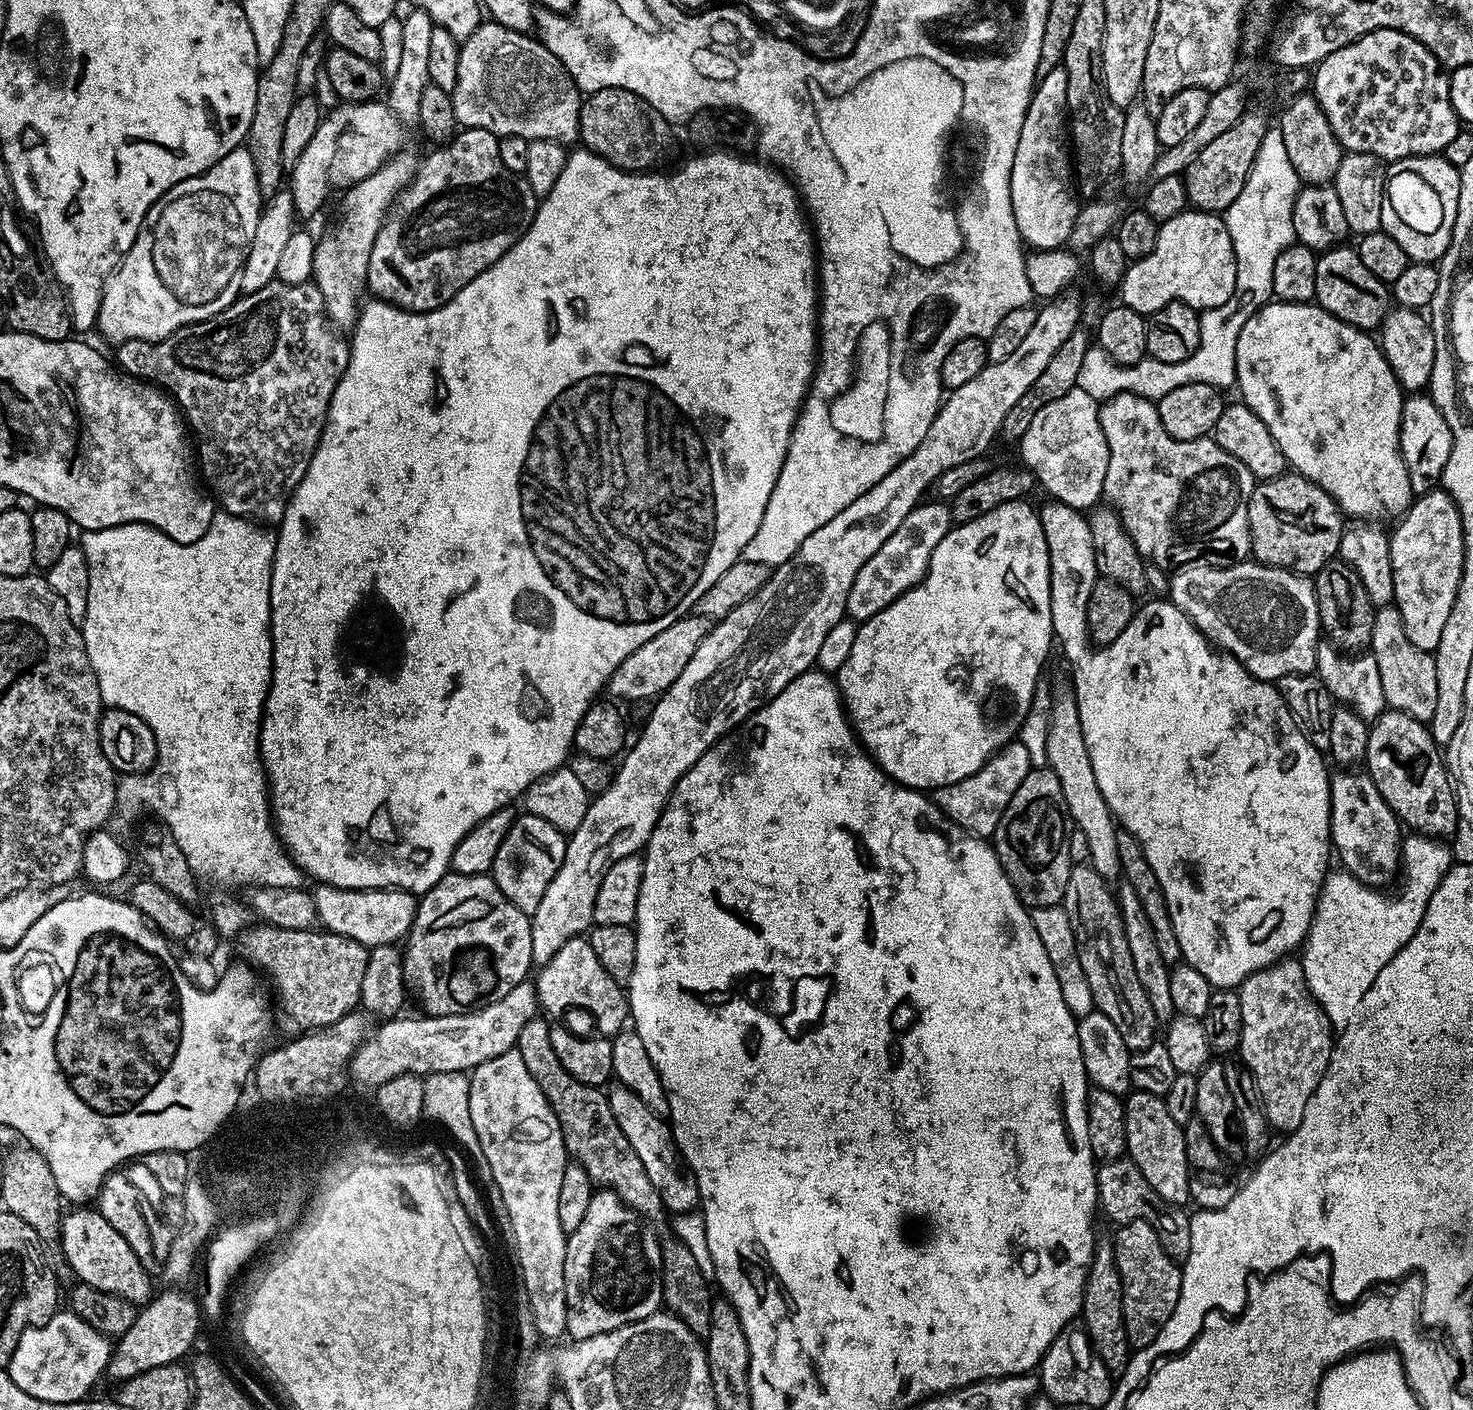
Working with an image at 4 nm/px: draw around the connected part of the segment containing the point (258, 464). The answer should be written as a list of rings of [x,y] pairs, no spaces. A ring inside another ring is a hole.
[[[274,279],[266,286],[262,286],[262,290],[254,290],[241,295],[229,308],[222,310],[216,316],[210,317],[209,320],[203,320],[197,324],[187,324],[186,327],[180,328],[166,338],[161,340],[121,341],[120,344],[115,345],[116,356],[114,355],[114,360],[121,372],[129,376],[135,376],[138,380],[151,382],[153,385],[159,386],[178,405],[191,435],[192,432],[196,435],[196,444],[200,447],[198,468],[202,473],[203,483],[210,489],[215,503],[223,511],[235,516],[263,522],[268,526],[276,526],[279,525],[280,519],[284,517],[289,496],[300,485],[306,470],[310,466],[314,450],[320,445],[320,435],[324,429],[324,419],[328,416],[330,398],[334,394],[334,390],[344,373],[344,368],[348,364],[346,340],[345,337],[343,340],[339,335],[343,336],[334,327],[327,314],[324,313],[324,299],[315,283],[287,284]]]

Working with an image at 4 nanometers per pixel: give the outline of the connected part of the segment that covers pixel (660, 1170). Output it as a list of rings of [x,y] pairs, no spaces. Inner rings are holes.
[[[616,1086],[613,1092],[607,1093],[607,1097],[614,1122],[618,1122],[622,1134],[626,1134],[626,1142],[630,1142],[638,1158],[642,1158],[646,1175],[650,1177],[650,1182],[654,1182],[654,1190],[660,1192],[665,1209],[672,1214],[697,1211],[700,1208],[700,1187],[695,1174],[688,1169],[684,1157],[676,1148],[676,1137],[672,1135],[669,1121],[650,1110],[650,1106],[646,1106],[646,1102],[642,1102],[642,1098],[638,1098],[638,1094],[629,1088]]]

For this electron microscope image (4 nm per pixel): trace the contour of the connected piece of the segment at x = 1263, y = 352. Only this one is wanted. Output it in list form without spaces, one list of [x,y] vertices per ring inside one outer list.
[[[1269,302],[1263,308],[1259,308],[1242,326],[1242,334],[1238,334],[1238,350],[1236,351],[1236,384],[1242,395],[1243,403],[1248,405],[1262,422],[1274,434],[1274,442],[1282,450],[1285,461],[1292,464],[1299,475],[1306,477],[1310,482],[1322,486],[1330,498],[1339,506],[1341,513],[1345,517],[1355,518],[1360,522],[1384,522],[1387,516],[1403,517],[1407,512],[1409,504],[1414,499],[1414,493],[1410,486],[1410,474],[1406,470],[1406,462],[1402,458],[1400,449],[1400,423],[1402,422],[1402,406],[1406,399],[1406,393],[1396,381],[1394,370],[1386,362],[1383,352],[1380,351],[1380,345],[1375,339],[1372,340],[1367,331],[1362,328],[1355,328],[1330,314],[1325,308],[1313,302],[1310,304],[1286,304],[1283,302]]]

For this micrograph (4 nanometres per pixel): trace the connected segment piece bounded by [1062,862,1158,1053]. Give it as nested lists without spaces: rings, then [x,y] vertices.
[[[1085,862],[1077,864],[1072,869],[1070,878],[1066,882],[1066,894],[1062,901],[1064,907],[1070,914],[1072,929],[1076,935],[1076,949],[1082,962],[1082,970],[1086,970],[1086,982],[1090,982],[1090,994],[1096,1003],[1095,1011],[1106,1014],[1118,1034],[1122,1034],[1122,1042],[1126,1042],[1128,1051],[1133,1053],[1150,1046],[1157,1039],[1156,1027],[1158,1021],[1154,1014],[1154,1006],[1150,1006],[1150,998],[1146,990],[1142,990],[1142,982],[1138,982],[1138,974],[1134,971],[1134,958],[1130,958],[1130,946],[1126,946],[1126,934],[1124,923],[1120,917],[1120,905],[1117,897],[1110,889],[1109,881],[1098,874],[1091,864]]]

